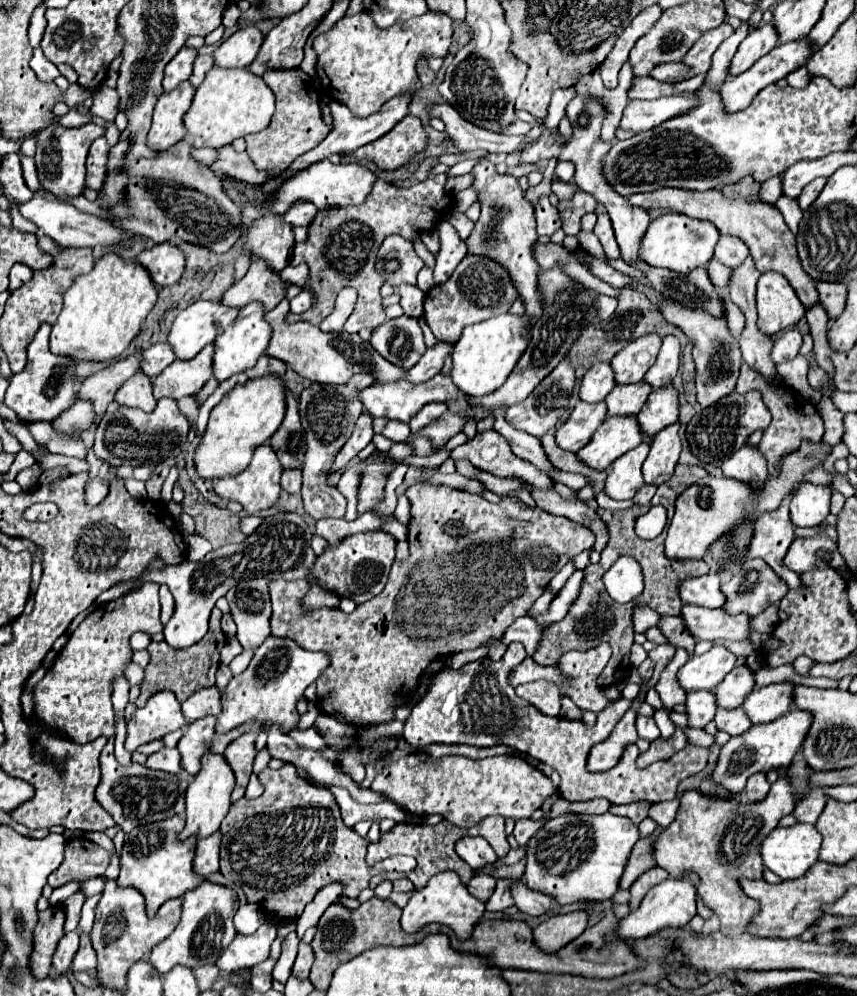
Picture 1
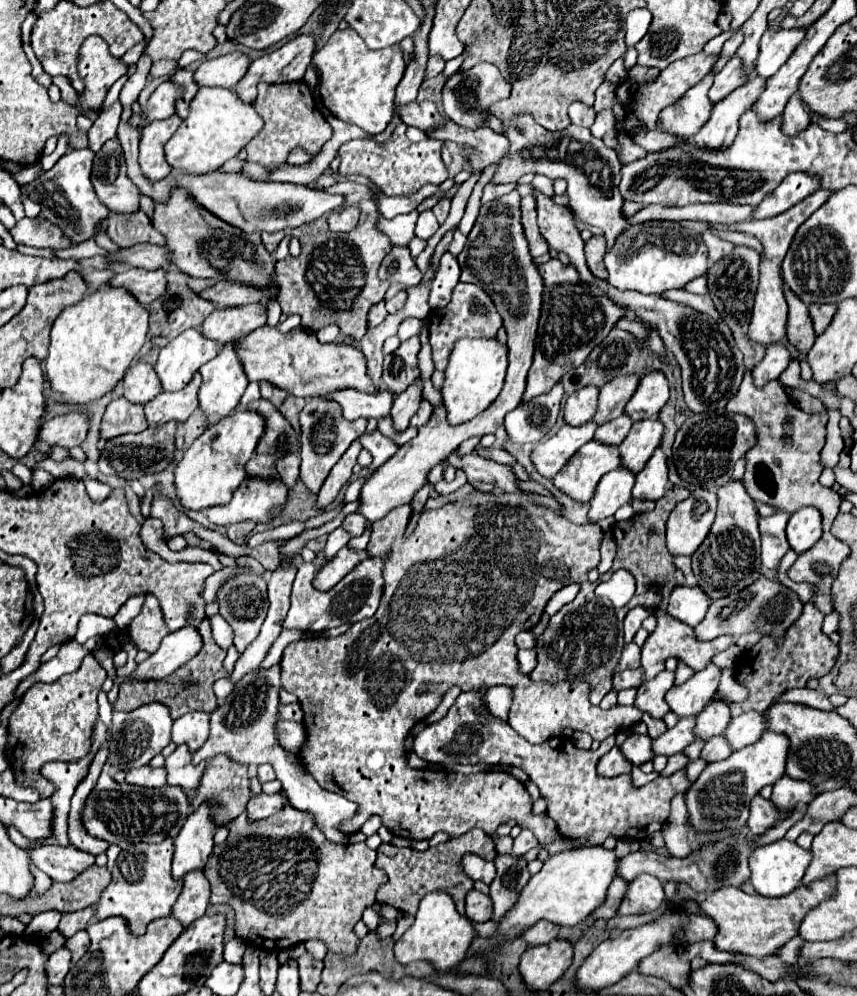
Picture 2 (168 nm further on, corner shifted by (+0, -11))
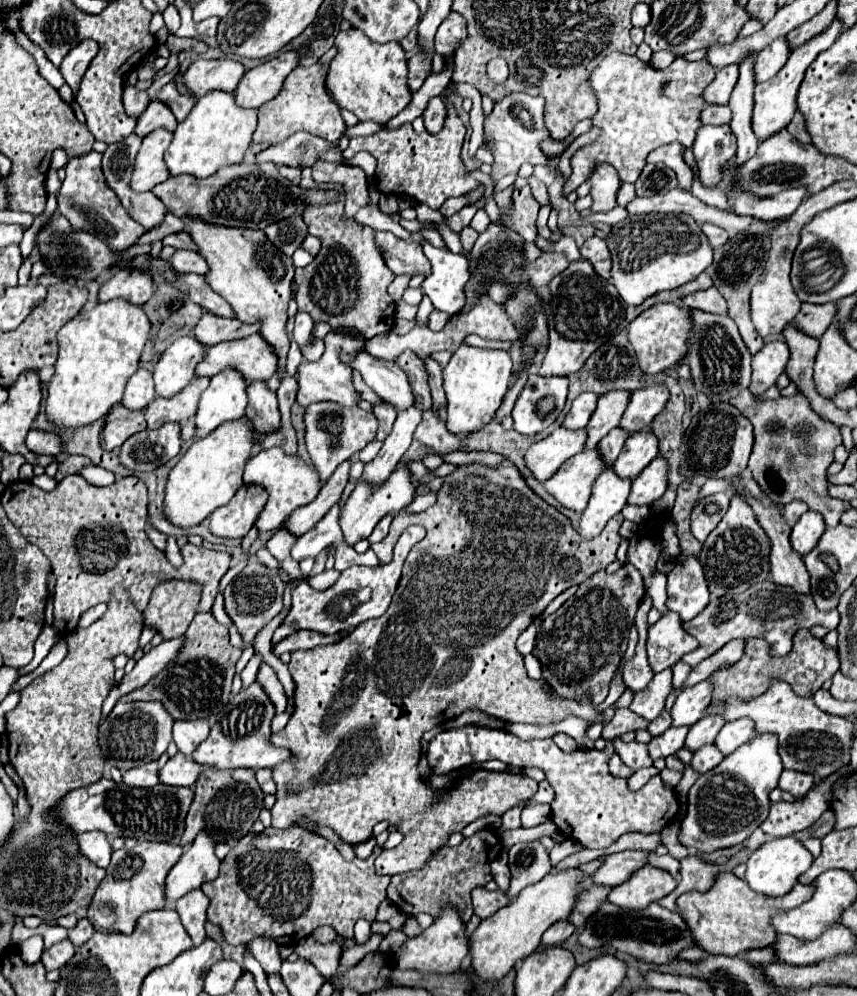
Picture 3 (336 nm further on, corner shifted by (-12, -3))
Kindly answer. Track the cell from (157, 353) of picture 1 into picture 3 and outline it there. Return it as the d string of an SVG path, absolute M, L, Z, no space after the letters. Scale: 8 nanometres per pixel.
M138 368L128 384L122 398L122 404L130 410L142 410L156 398L156 390L152 386L152 372L146 368Z

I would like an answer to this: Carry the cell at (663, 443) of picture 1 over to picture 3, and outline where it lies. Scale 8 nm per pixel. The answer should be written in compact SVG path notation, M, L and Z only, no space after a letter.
M658 456L632 482L632 492L628 502L650 506L654 500L658 500L666 492L666 488L668 488L668 460Z

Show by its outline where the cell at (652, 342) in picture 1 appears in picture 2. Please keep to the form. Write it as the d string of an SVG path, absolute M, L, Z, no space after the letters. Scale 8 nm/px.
M628 374L624 378L616 378L600 388L598 396L598 410L592 418L594 424L602 426L614 418L618 418L624 412L624 406L628 404L628 398L634 394L640 378Z

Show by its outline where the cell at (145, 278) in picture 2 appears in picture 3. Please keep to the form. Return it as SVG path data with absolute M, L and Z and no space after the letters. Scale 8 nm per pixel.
M120 270L106 284L102 284L98 300L106 302L112 298L124 298L132 304L144 304L154 294L156 294L156 282L150 272Z

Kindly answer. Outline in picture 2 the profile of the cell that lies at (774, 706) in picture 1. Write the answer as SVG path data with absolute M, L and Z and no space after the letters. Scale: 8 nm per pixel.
M744 712L730 720L730 724L722 736L728 740L732 750L740 750L742 746L748 746L748 744L760 740L760 736L764 732L766 730L764 730L764 722L762 722L762 714Z

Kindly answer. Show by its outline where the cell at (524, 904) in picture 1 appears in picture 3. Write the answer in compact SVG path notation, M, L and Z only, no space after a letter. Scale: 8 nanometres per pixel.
M568 920L554 922L554 924L542 934L542 946L556 946L556 944L562 944L566 938L572 936L572 932L574 932L572 922L568 922Z

